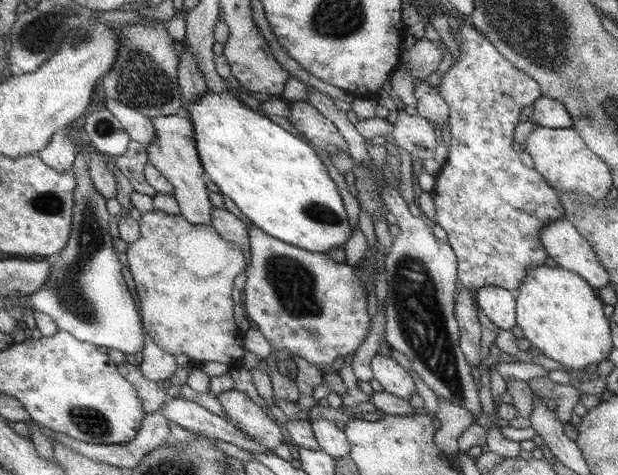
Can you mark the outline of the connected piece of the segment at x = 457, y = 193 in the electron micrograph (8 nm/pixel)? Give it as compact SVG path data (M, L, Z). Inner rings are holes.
M459 23L457 33L450 29L458 43L460 55L446 74L441 75L437 87L442 99L449 105L448 125L451 140L448 158L436 179L432 191L436 208L436 224L448 236L448 243L457 257L458 284L470 290L493 285L518 291L528 270L544 265L547 249L540 240L540 231L546 223L564 217L559 193L548 185L536 168L528 169L514 151L514 127L520 121L522 107L532 105L540 97L539 82L508 61L493 47L489 39L473 25Z

